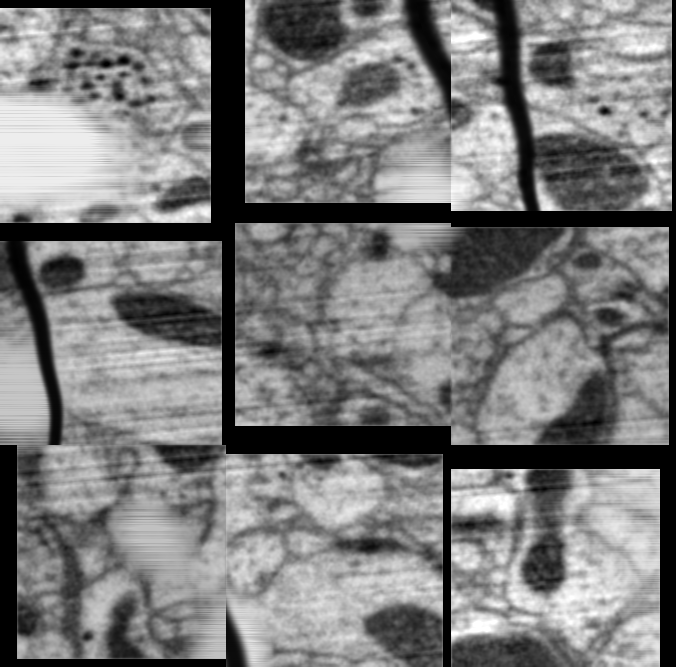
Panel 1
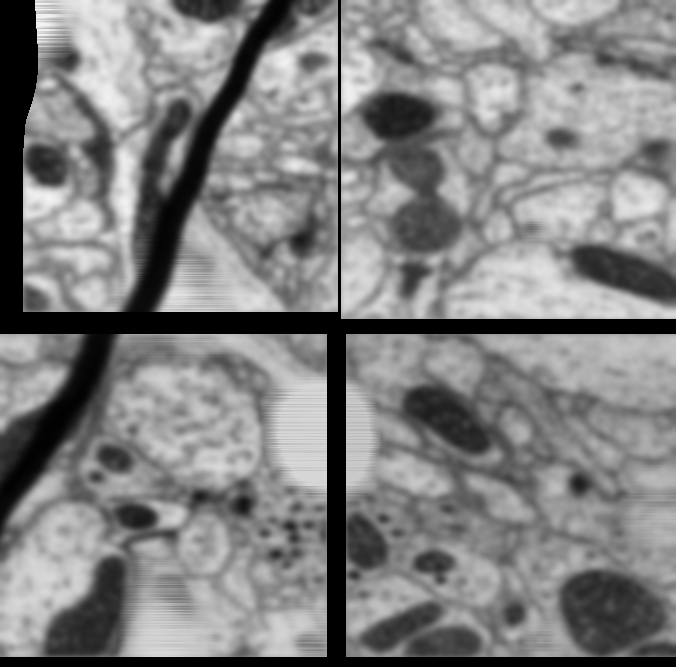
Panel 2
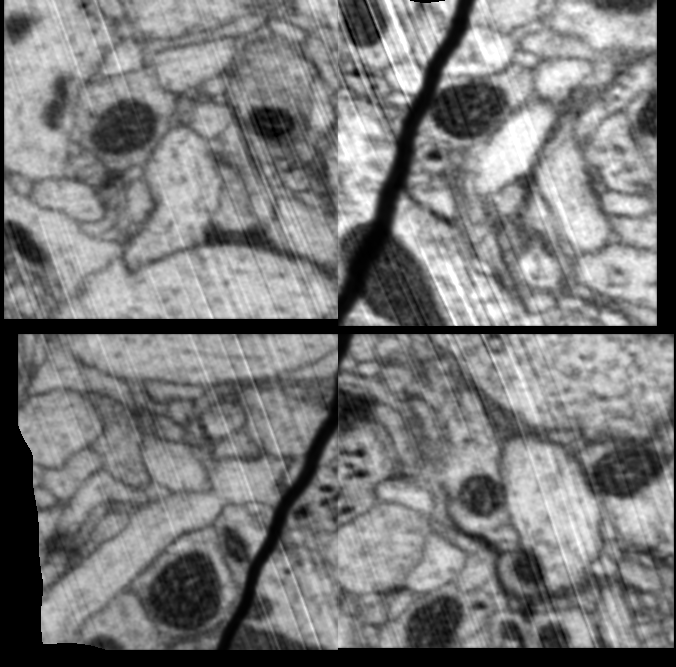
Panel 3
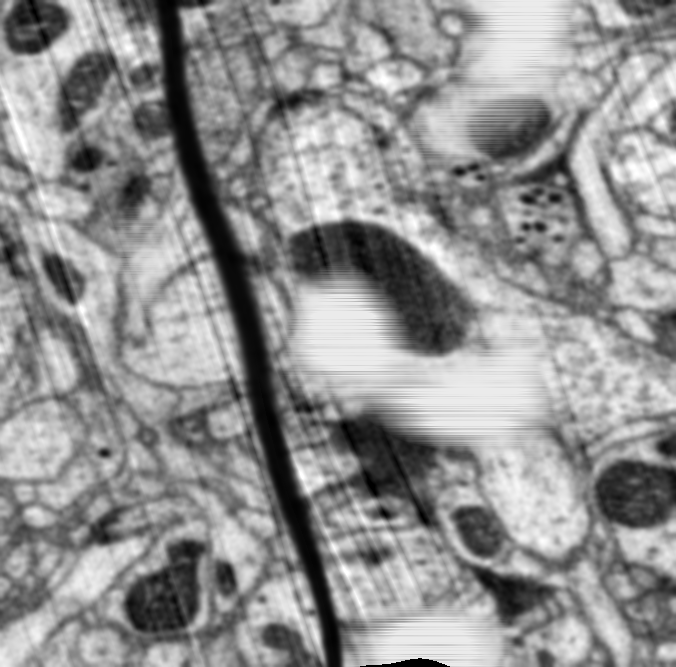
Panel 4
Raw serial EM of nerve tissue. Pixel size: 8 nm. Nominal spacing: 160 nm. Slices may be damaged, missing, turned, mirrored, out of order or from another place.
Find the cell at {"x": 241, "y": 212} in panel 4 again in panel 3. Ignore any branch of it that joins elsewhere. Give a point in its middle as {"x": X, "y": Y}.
{"x": 301, "y": 232}

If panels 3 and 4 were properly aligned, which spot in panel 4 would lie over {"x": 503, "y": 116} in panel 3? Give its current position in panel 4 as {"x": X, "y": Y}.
{"x": 532, "y": 134}

